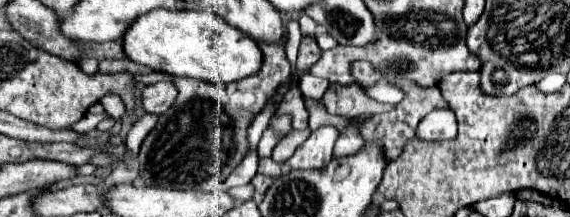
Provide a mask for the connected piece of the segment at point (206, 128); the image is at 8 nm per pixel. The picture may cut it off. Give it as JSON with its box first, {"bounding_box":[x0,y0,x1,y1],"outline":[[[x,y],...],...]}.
{"bounding_box":[138,43,290,191],"outline":[[[260,43],[264,53],[264,67],[256,77],[242,79],[230,83],[226,87],[210,85],[206,81],[188,79],[188,77],[174,77],[172,83],[178,89],[178,97],[174,105],[158,117],[156,127],[146,135],[138,155],[138,173],[150,187],[166,187],[166,189],[198,189],[198,191],[216,191],[220,189],[222,181],[240,165],[240,161],[248,155],[250,143],[246,139],[246,129],[252,119],[262,113],[262,109],[272,101],[274,93],[278,91],[280,83],[290,79],[290,61],[286,59],[282,45],[264,45]]]}

